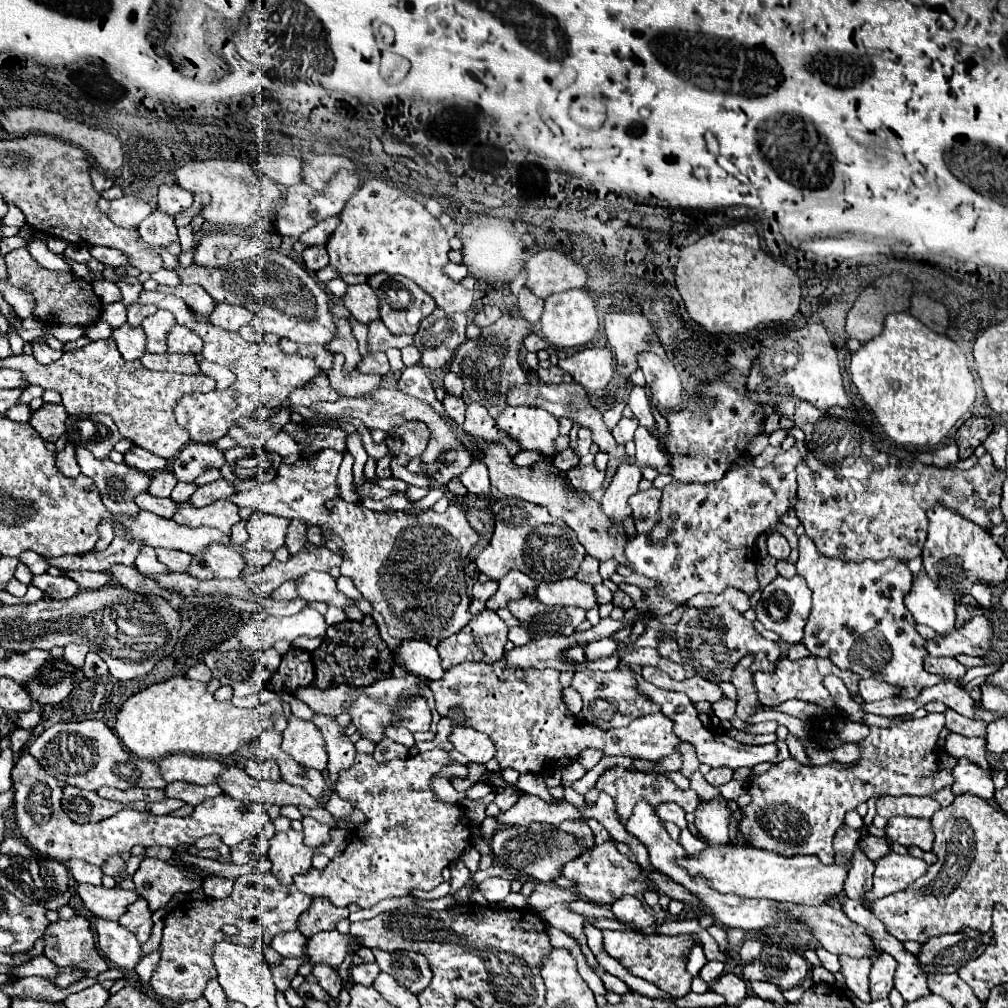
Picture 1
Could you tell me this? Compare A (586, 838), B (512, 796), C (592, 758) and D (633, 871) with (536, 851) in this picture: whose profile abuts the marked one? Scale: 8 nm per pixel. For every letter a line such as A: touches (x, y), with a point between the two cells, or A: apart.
A: touches (575, 837)
B: apart
C: apart
D: touches (572, 860)

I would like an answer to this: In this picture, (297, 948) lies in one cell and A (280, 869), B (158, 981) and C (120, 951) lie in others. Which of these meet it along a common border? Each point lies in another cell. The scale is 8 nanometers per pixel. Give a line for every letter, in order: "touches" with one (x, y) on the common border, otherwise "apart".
A: apart
B: touches (282, 932)
C: apart

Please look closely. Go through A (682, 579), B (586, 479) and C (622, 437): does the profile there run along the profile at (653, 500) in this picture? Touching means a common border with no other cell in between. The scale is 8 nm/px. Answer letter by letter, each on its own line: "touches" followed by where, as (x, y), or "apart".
A: touches (659, 516)
B: apart
C: apart

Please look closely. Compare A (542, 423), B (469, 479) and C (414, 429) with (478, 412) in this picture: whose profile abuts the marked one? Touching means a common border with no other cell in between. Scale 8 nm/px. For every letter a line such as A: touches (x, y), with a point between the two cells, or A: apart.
A: touches (508, 434)
B: apart
C: apart

